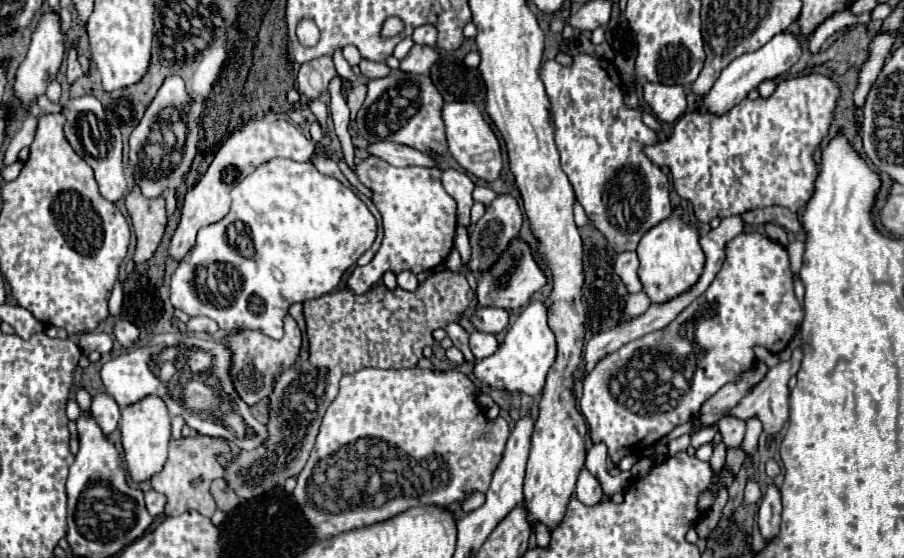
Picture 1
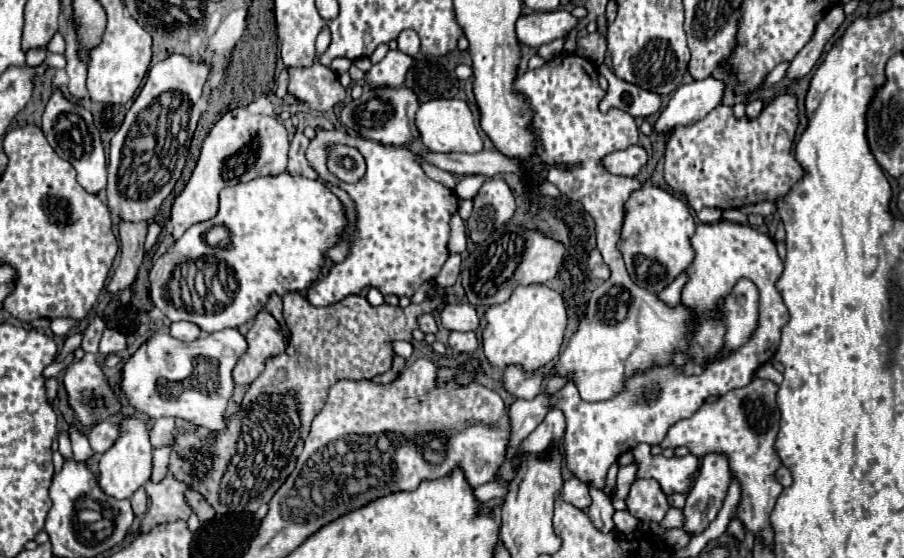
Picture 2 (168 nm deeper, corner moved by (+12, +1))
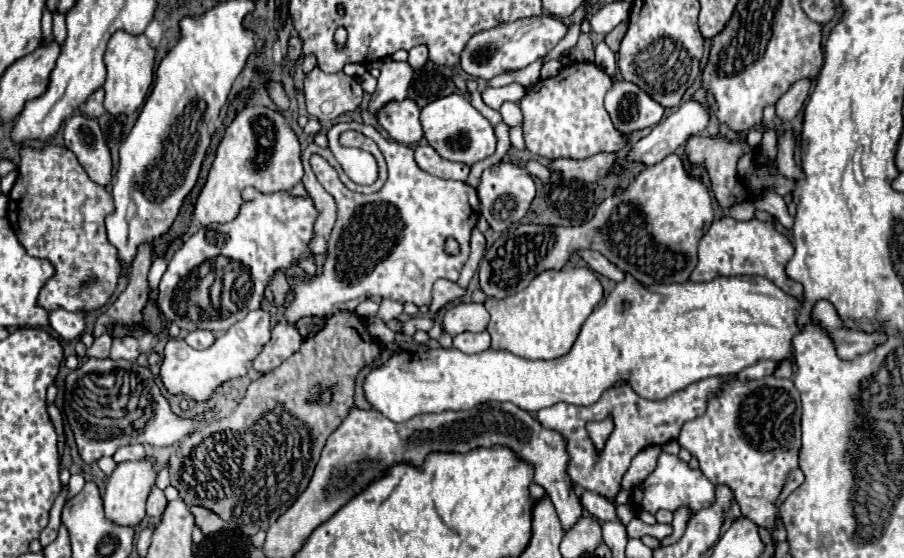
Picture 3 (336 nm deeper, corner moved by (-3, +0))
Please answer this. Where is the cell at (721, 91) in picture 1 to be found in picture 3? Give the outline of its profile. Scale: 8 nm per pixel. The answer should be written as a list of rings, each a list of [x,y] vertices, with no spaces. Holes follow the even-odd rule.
[[[686,101],[682,103],[676,111],[672,111],[666,119],[662,119],[646,137],[642,137],[640,141],[632,143],[628,153],[626,153],[626,161],[628,163],[642,163],[642,165],[656,165],[660,163],[666,155],[674,153],[680,145],[684,145],[692,135],[698,135],[700,131],[704,131],[708,125],[708,113],[706,113],[706,103],[700,101]]]

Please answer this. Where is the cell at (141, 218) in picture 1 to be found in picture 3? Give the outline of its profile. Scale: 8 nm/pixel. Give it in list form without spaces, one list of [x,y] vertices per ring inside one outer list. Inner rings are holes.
[[[146,243],[146,245],[140,245],[138,255],[132,263],[130,281],[128,281],[126,291],[106,311],[106,317],[110,323],[124,321],[122,323],[124,327],[132,327],[142,321],[142,309],[144,309],[144,305],[148,301],[148,293],[150,293],[148,281],[146,281],[150,265],[152,265],[152,247]]]

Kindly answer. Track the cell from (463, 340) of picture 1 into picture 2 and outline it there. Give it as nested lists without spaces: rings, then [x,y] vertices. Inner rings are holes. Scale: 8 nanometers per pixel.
[[[423,314],[423,316],[419,318],[419,328],[421,328],[425,334],[429,334],[429,332],[437,334],[437,332],[439,332],[439,326],[437,326],[437,322],[435,322],[435,318],[433,318],[431,314]]]

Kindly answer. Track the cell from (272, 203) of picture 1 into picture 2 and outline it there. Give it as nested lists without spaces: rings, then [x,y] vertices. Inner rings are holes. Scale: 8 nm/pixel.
[[[281,172],[277,176],[259,176],[255,180],[249,182],[241,182],[237,186],[231,188],[223,188],[219,194],[219,212],[215,218],[207,220],[207,222],[199,222],[195,226],[191,226],[171,248],[169,252],[165,252],[151,268],[149,280],[151,280],[151,298],[153,304],[163,310],[163,314],[167,318],[171,318],[171,322],[177,320],[187,320],[197,324],[203,332],[217,332],[221,328],[239,328],[241,324],[245,324],[247,320],[255,318],[257,312],[261,312],[267,304],[267,300],[273,294],[285,296],[289,292],[305,292],[309,290],[319,274],[321,268],[325,264],[325,252],[333,246],[337,246],[341,242],[341,234],[347,228],[347,214],[345,214],[345,206],[343,202],[325,186],[325,182],[321,180],[309,180],[305,176],[291,176],[289,172]],[[215,224],[223,224],[229,234],[231,234],[231,244],[227,248],[211,248],[205,242],[205,232],[215,226]],[[203,256],[215,256],[219,260],[219,272],[221,272],[221,282],[223,286],[229,288],[231,296],[231,304],[227,304],[223,310],[217,312],[205,312],[205,314],[197,314],[197,312],[189,312],[187,308],[177,308],[177,302],[171,296],[169,290],[169,282],[173,278],[173,272],[179,264],[187,262],[187,260],[197,260]]]

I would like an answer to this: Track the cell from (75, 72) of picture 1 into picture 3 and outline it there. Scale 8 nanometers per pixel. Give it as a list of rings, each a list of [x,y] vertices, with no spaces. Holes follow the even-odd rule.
[[[82,113],[72,115],[64,123],[64,143],[78,157],[88,177],[98,185],[108,185],[112,179],[110,149],[102,137],[96,119]]]

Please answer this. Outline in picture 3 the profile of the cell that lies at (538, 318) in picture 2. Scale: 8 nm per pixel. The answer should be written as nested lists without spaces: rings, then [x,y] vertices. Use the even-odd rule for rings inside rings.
[[[566,263],[562,269],[548,269],[540,275],[536,275],[526,289],[520,293],[514,293],[512,297],[504,299],[486,299],[484,307],[490,313],[488,333],[492,337],[492,349],[506,349],[518,357],[528,359],[556,359],[568,353],[568,349],[574,345],[582,323],[588,319],[592,309],[602,301],[602,285],[594,271],[586,267],[574,267]]]

